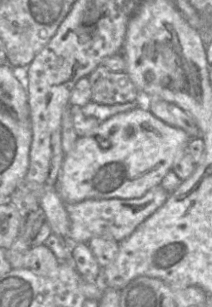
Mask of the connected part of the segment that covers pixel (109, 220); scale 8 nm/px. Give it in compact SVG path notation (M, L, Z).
M160 184L139 198L86 199L77 203L65 204L70 221L69 241L88 243L93 237L102 237L120 242L130 236L144 220L160 208L166 202L169 194Z

